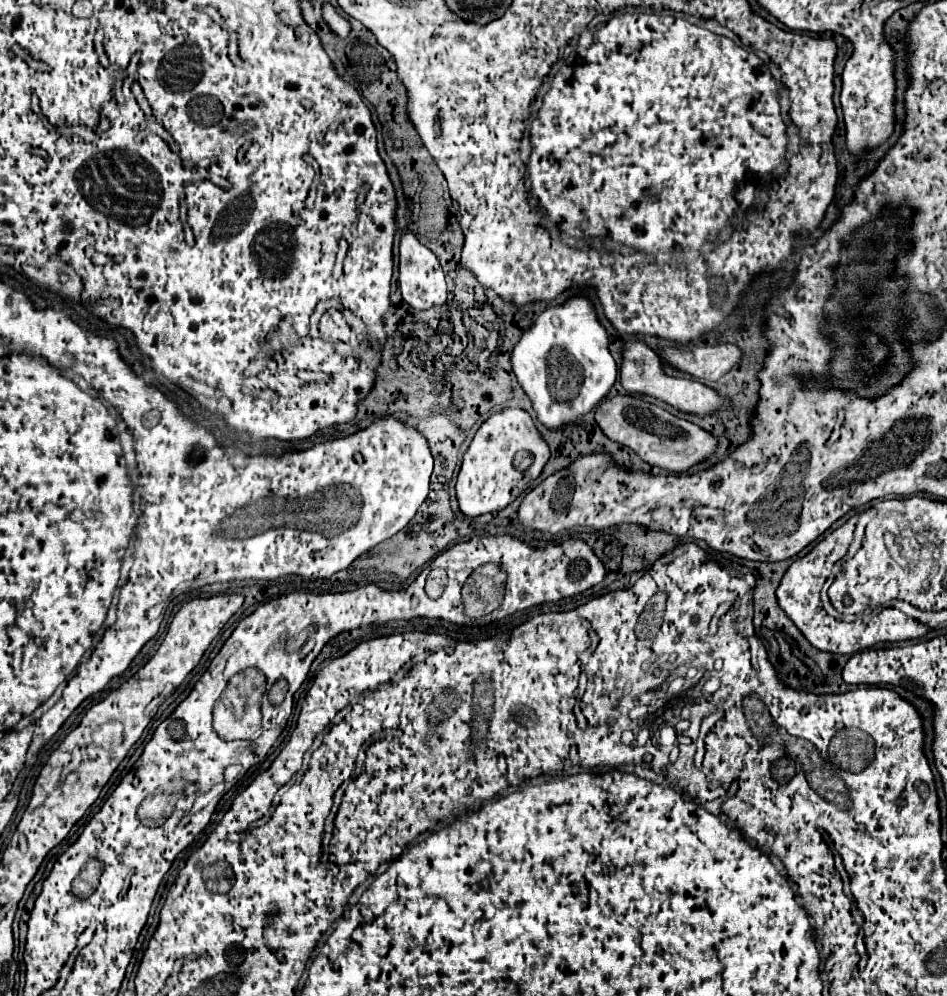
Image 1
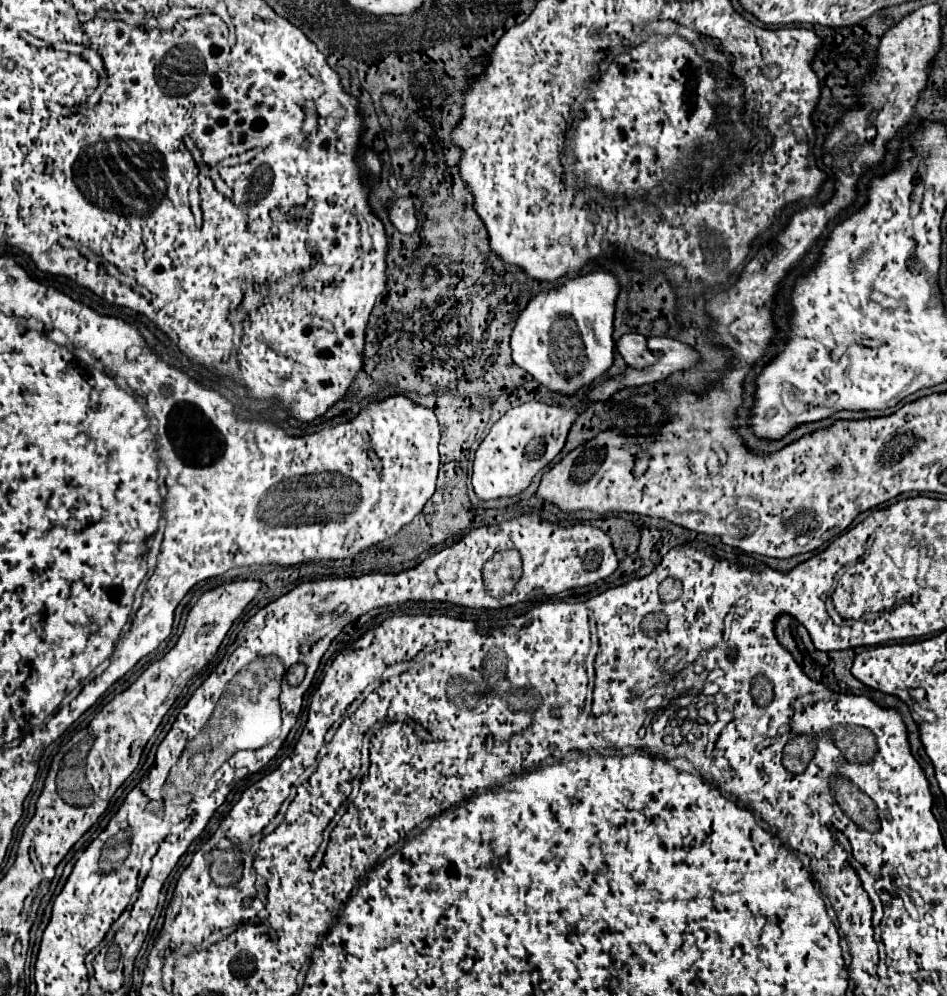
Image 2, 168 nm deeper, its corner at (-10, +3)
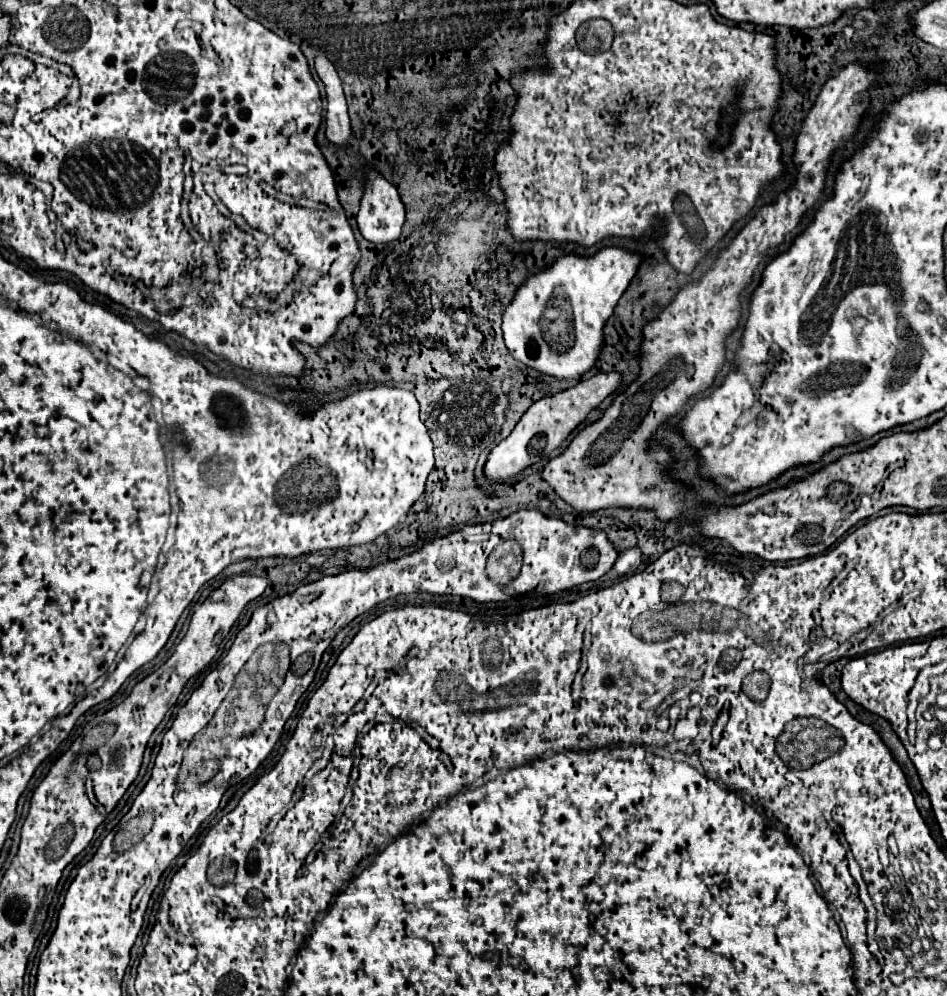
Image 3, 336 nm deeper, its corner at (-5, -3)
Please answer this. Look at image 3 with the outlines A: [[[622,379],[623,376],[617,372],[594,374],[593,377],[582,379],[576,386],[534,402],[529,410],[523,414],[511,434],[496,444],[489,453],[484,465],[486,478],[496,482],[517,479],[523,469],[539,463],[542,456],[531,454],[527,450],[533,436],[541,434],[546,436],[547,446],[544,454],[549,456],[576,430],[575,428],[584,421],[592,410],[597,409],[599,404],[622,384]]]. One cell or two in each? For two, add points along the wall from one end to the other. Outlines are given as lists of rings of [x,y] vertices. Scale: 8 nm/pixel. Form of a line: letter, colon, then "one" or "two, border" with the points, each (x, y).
A: one

